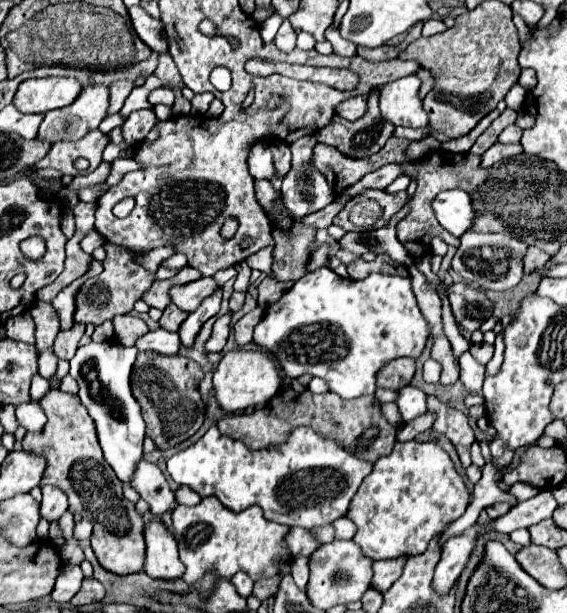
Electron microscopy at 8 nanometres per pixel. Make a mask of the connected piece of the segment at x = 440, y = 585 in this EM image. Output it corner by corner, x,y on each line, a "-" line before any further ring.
473,525
469,531
465,531
459,537
451,537
443,545
441,559
435,567
435,577
433,577
433,583
431,583
431,587
435,589
435,593
439,597
447,595
453,589
461,569
465,567
465,563
469,559
469,553
473,549
473,541
475,541
477,531
479,531
479,527

